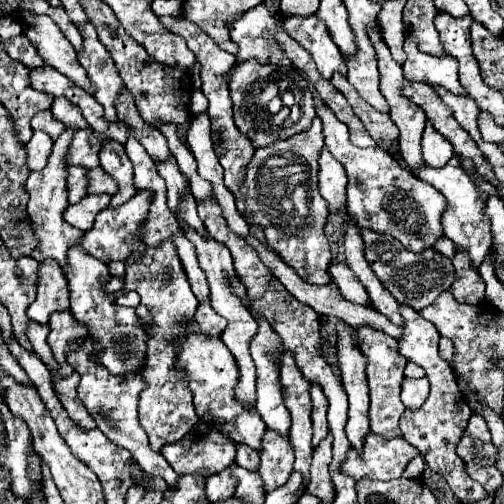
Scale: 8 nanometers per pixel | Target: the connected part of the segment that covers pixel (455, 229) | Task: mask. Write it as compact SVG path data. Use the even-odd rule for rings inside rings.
M394 144L390 148L390 154L392 158L398 160L398 164L412 172L416 178L424 180L424 182L430 182L444 198L446 198L446 210L442 214L442 228L444 228L444 234L456 244L456 248L460 250L466 250L472 258L472 264L474 266L480 266L482 260L486 258L486 254L490 252L490 246L492 246L492 236L490 236L490 220L486 218L484 214L484 206L486 206L486 198L492 196L498 196L498 190L490 184L490 182L476 182L474 176L470 176L466 170L462 170L462 164L460 164L460 158L454 154L452 160L446 162L446 166L442 168L432 168L432 166L420 166L420 168L410 168L402 154L400 154L400 148L398 144Z

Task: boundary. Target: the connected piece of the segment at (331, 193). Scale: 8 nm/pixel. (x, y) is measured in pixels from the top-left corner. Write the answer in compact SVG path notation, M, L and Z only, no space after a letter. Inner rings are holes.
M322 148L320 154L320 176L318 176L318 192L328 202L328 210L334 214L346 206L346 172L344 166L332 158L332 154Z

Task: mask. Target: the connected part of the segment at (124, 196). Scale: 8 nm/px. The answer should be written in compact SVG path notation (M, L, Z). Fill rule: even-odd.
M108 142L100 150L100 166L118 182L120 190L116 196L112 196L112 206L118 206L122 202L128 202L136 188L132 184L132 162L126 158L124 146L118 142Z

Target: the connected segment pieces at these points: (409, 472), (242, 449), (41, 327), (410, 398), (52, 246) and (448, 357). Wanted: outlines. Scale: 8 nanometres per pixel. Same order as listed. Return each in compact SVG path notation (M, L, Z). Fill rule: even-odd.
M416 456L408 466L406 466L406 470L404 470L404 478L408 478L408 480L414 480L414 478L418 478L418 476L422 476L422 472L424 472L424 460L420 458L420 456Z
M236 444L236 446L238 446L238 466L242 466L250 472L256 472L260 454L256 450L250 450L250 446L242 446L242 444Z
M30 320L28 326L26 326L26 338L30 340L34 352L38 352L38 356L42 358L42 362L44 362L50 370L56 372L56 370L58 370L58 362L54 360L54 356L52 356L52 348L50 348L48 342L46 342L46 338L48 338L48 330L50 330L48 324L38 324L38 322Z
M404 378L402 382L402 402L406 408L418 408L426 402L428 398L430 384L428 380L414 380L414 378Z
M66 128L58 140L54 142L54 150L52 150L52 156L48 160L48 164L42 168L42 170L36 170L28 176L28 182L26 182L26 190L30 194L30 200L28 200L28 216L32 220L32 228L38 236L38 246L34 248L32 256L42 262L46 258L52 258L56 262L60 262L60 266L64 268L66 266L66 252L70 246L74 246L76 240L82 238L82 230L70 226L66 220L64 220L64 210L66 210L66 204L68 204L68 194L66 194L66 178L68 178L68 164L66 164L66 154L68 154L68 148L72 144L72 138L74 138L74 128Z
M441 337L438 345L439 355L446 362L452 362L452 356L454 356L454 346L450 342L449 338Z

